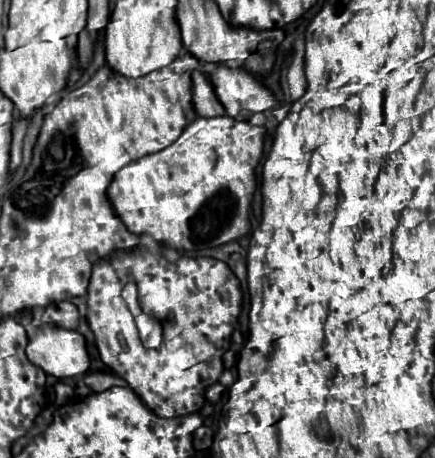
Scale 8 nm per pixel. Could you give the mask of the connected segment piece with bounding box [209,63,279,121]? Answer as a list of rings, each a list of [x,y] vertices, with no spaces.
[[[221,63],[209,73],[209,81],[217,91],[217,99],[225,107],[225,113],[233,119],[247,121],[251,115],[279,105],[271,91],[245,69],[231,69]]]

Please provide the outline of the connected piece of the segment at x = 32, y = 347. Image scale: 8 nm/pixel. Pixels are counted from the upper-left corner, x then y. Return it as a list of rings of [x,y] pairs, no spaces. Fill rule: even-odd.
[[[41,325],[27,345],[27,357],[47,375],[57,379],[75,377],[89,369],[85,339],[77,331],[57,325]]]

